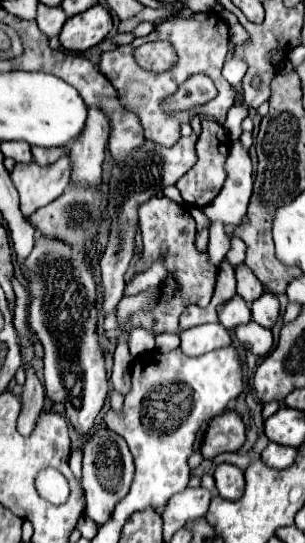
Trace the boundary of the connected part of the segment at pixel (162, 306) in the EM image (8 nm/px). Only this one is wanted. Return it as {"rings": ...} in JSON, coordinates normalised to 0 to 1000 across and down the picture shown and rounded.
{"rings":[[[528,361],[528,365],[495,365],[482,372],[469,372],[456,379],[456,420],[469,431],[469,471],[449,483],[449,501],[475,497],[495,490],[495,483],[541,464],[541,486],[548,486],[548,516],[534,516],[528,523],[528,541],[515,549],[515,560],[502,567],[502,575],[469,575],[430,586],[430,593],[416,593],[410,608],[423,611],[443,600],[469,600],[482,608],[502,608],[508,615],[528,611],[574,611],[587,615],[587,582],[593,575],[620,564],[620,560],[646,560],[659,567],[672,567],[698,545],[698,530],[705,530],[705,512],[711,501],[705,494],[685,486],[679,468],[652,468],[639,460],[639,405],[626,401],[626,394],[593,383],[593,376]]]}

